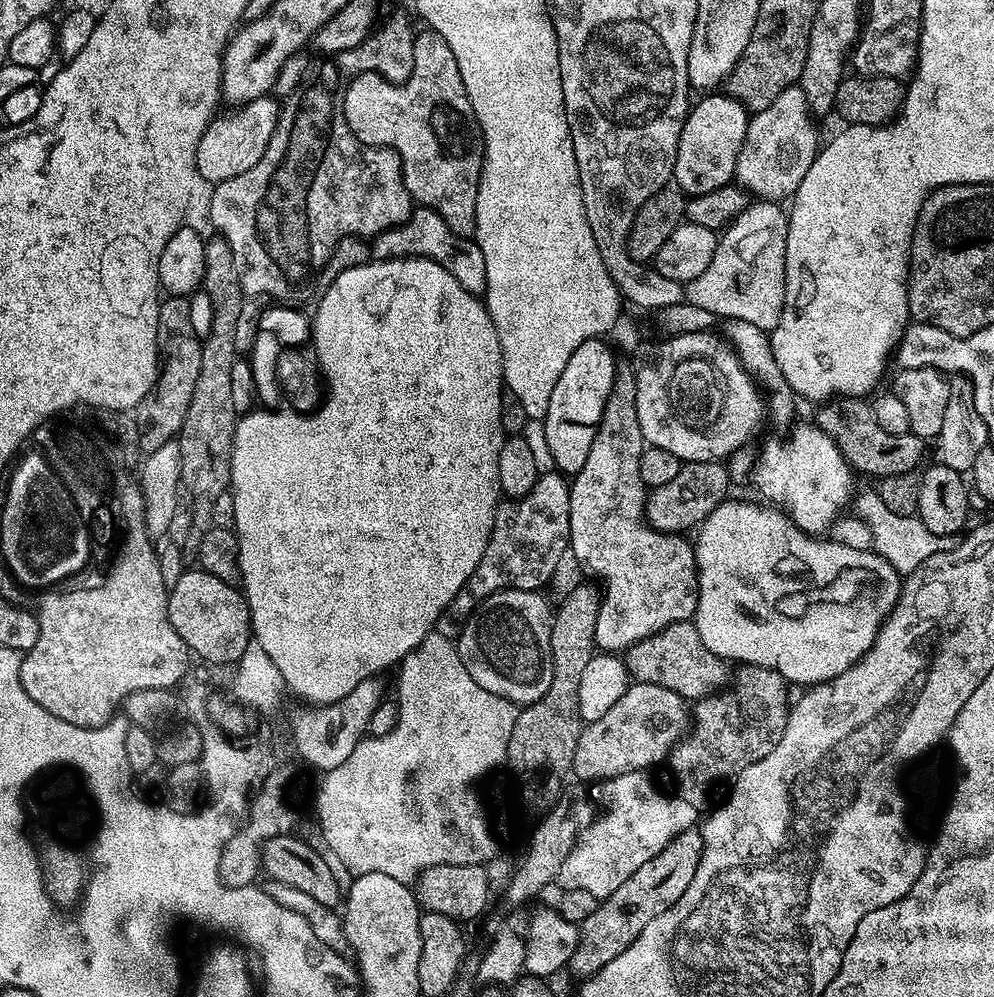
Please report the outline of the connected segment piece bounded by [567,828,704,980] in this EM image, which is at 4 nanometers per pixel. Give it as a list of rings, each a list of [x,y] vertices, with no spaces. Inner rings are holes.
[[[691,828],[668,843],[665,850],[646,862],[641,869],[630,874],[579,925],[580,943],[567,964],[569,972],[578,977],[578,980],[588,979],[606,966],[607,962],[612,962],[622,954],[654,918],[664,914],[682,898],[682,894],[693,881],[703,852],[703,835]]]

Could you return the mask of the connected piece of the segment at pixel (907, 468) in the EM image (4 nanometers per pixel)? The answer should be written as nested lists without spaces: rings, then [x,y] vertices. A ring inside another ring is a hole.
[[[833,398],[821,403],[814,417],[816,427],[825,432],[840,448],[848,465],[857,473],[865,472],[868,476],[883,478],[894,474],[906,474],[913,471],[916,463],[924,456],[926,442],[912,432],[890,434],[874,422],[872,405],[864,398]]]

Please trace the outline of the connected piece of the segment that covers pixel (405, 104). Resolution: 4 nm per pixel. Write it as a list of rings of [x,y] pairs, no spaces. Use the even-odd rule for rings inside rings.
[[[431,30],[423,31],[415,33],[414,70],[407,82],[394,84],[388,77],[381,76],[378,72],[363,72],[361,76],[352,77],[351,80],[347,81],[346,87],[342,92],[344,117],[352,133],[360,139],[360,143],[371,144],[373,148],[391,148],[393,152],[399,154],[402,174],[404,175],[404,185],[417,205],[433,208],[444,219],[446,226],[450,226],[450,230],[454,230],[454,234],[471,237],[476,231],[476,199],[478,198],[478,182],[482,174],[482,166],[484,165],[484,135],[480,129],[478,118],[470,106],[470,98],[466,94],[466,86],[462,82],[462,74],[458,74],[458,62],[454,62],[454,54],[450,50],[450,46],[446,46],[446,38],[442,38],[442,34]]]

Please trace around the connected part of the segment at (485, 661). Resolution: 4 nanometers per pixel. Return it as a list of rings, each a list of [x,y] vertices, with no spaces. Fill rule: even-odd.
[[[507,588],[490,594],[464,621],[455,646],[470,677],[492,694],[505,696],[517,706],[532,704],[551,686],[552,621],[550,608],[539,591]]]

